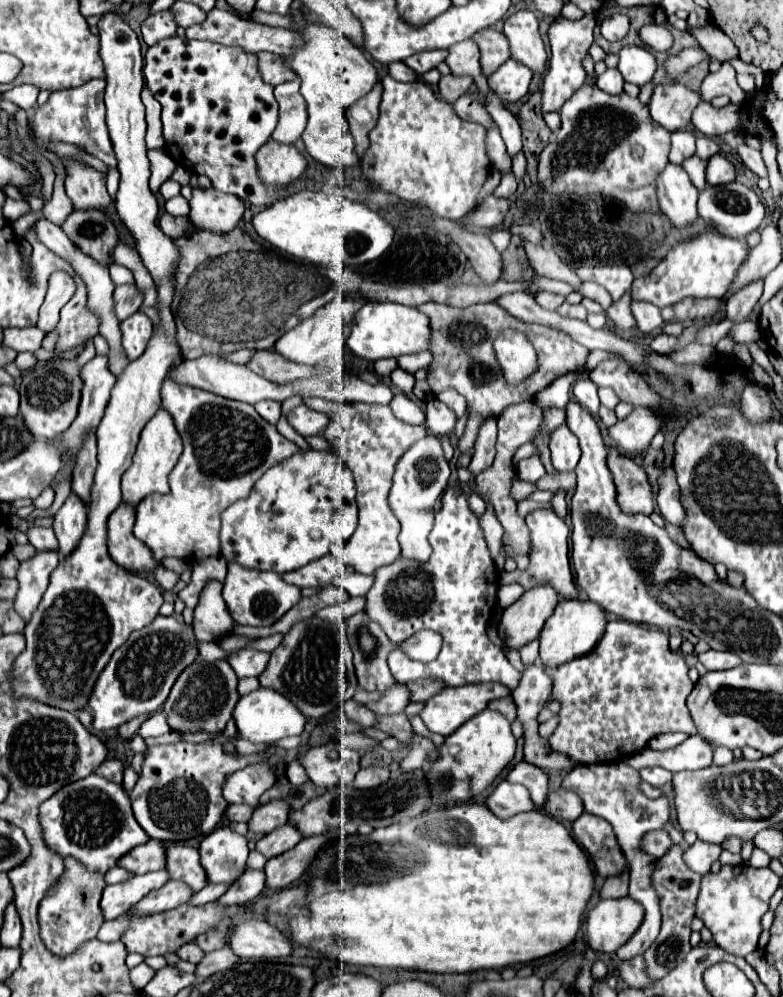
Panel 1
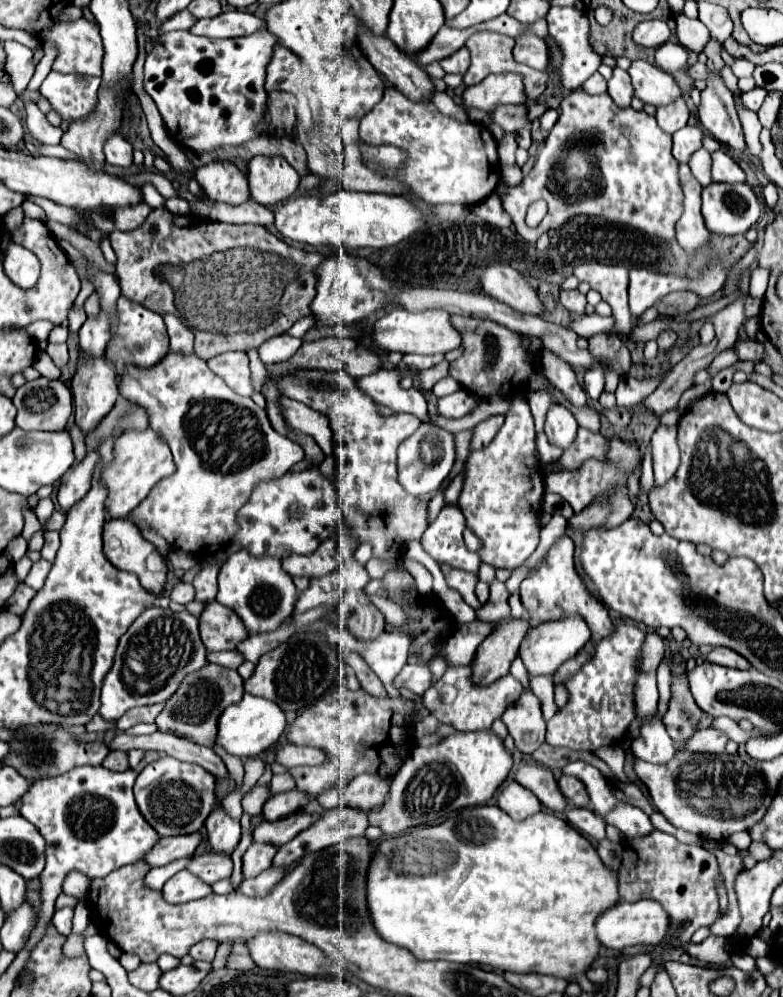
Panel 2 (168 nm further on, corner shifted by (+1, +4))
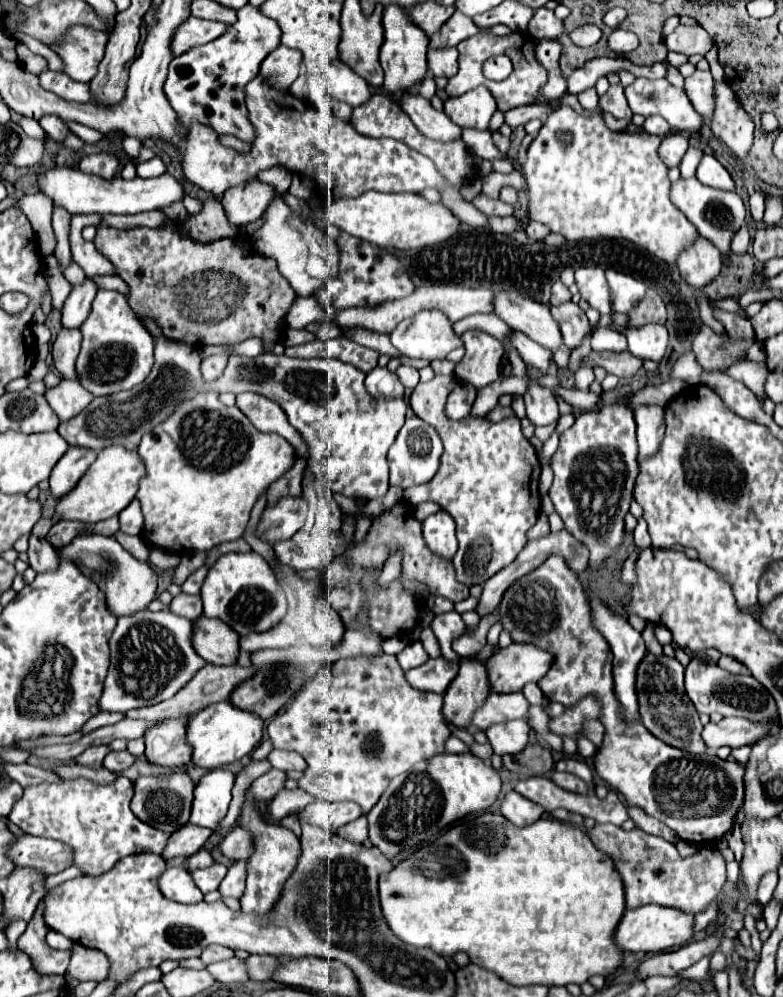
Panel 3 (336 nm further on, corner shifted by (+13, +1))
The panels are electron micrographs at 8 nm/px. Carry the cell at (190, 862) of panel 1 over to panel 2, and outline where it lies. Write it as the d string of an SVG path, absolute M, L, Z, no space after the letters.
M203 853L203 855L193 855L189 859L187 871L197 875L205 883L215 883L219 879L225 879L233 871L233 861L229 857L221 857L215 853Z

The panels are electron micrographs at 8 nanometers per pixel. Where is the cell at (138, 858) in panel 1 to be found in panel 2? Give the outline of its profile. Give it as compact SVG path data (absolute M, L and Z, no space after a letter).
M201 833L179 835L179 837L163 837L155 843L155 847L143 857L149 867L163 867L175 859L191 857L201 841Z

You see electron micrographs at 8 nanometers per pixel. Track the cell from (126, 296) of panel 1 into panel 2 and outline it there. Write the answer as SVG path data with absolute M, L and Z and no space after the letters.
M167 209L151 211L139 229L111 233L109 241L119 259L117 277L121 293L149 309L159 313L169 311L183 319L183 325L187 325L195 335L195 353L203 359L211 359L227 351L247 351L251 347L259 347L269 337L289 331L295 321L307 317L311 313L309 303L315 297L315 271L325 259L315 251L303 251L283 243L261 225L217 223L195 215L177 217Z

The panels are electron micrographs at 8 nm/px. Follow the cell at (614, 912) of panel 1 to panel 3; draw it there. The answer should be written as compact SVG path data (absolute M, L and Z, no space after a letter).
M647 904L635 910L627 910L615 930L615 942L629 952L663 952L669 948L681 948L695 934L695 914L679 912L677 908L663 908Z

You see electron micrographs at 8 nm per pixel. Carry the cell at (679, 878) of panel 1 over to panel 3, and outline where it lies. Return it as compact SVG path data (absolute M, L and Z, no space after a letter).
M595 824L589 830L589 836L601 852L605 852L613 858L613 862L615 862L621 878L623 878L626 911L635 910L635 908L641 908L641 906L647 906L647 904L663 904L663 906L671 906L671 908L679 908L679 910L697 914L721 892L723 884L727 882L727 870L725 870L727 862L717 848L701 848L693 856L681 858L677 848L671 842L667 842L663 838L657 838L657 836L651 836L651 834L645 834L643 830L637 830L637 828L625 832L623 828L615 826L615 824Z

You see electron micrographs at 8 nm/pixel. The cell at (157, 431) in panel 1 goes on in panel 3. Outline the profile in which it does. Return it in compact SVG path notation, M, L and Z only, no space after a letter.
M109 446L99 452L97 460L89 466L85 476L77 482L77 486L57 500L55 516L59 516L59 520L77 520L85 524L95 524L117 516L135 498L139 480L143 476L145 468L135 450L125 450L123 446Z

